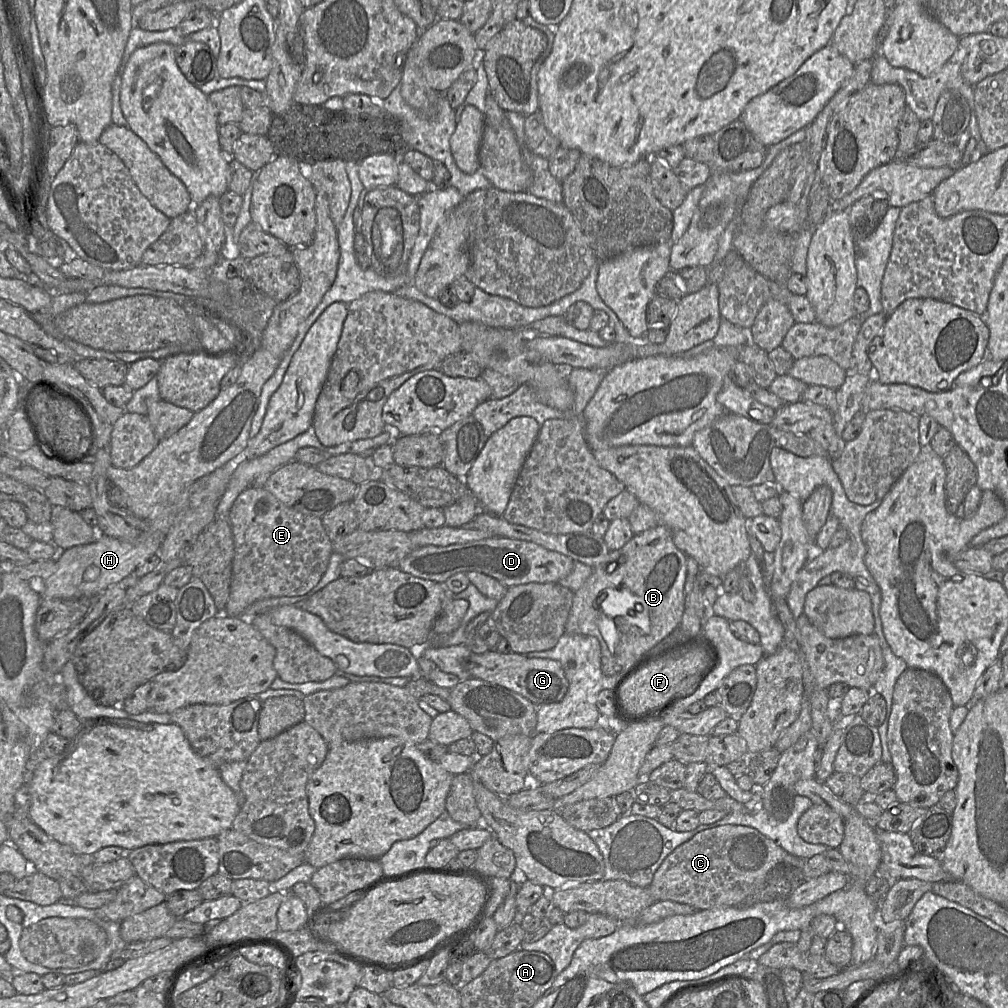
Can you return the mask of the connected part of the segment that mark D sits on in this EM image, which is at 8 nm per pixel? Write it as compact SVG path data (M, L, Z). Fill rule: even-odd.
M490 537L448 546L423 546L416 548L397 566L415 577L444 583L456 573L481 572L498 580L506 587L527 583L558 583L570 574L574 560L559 552L548 550L533 542Z

